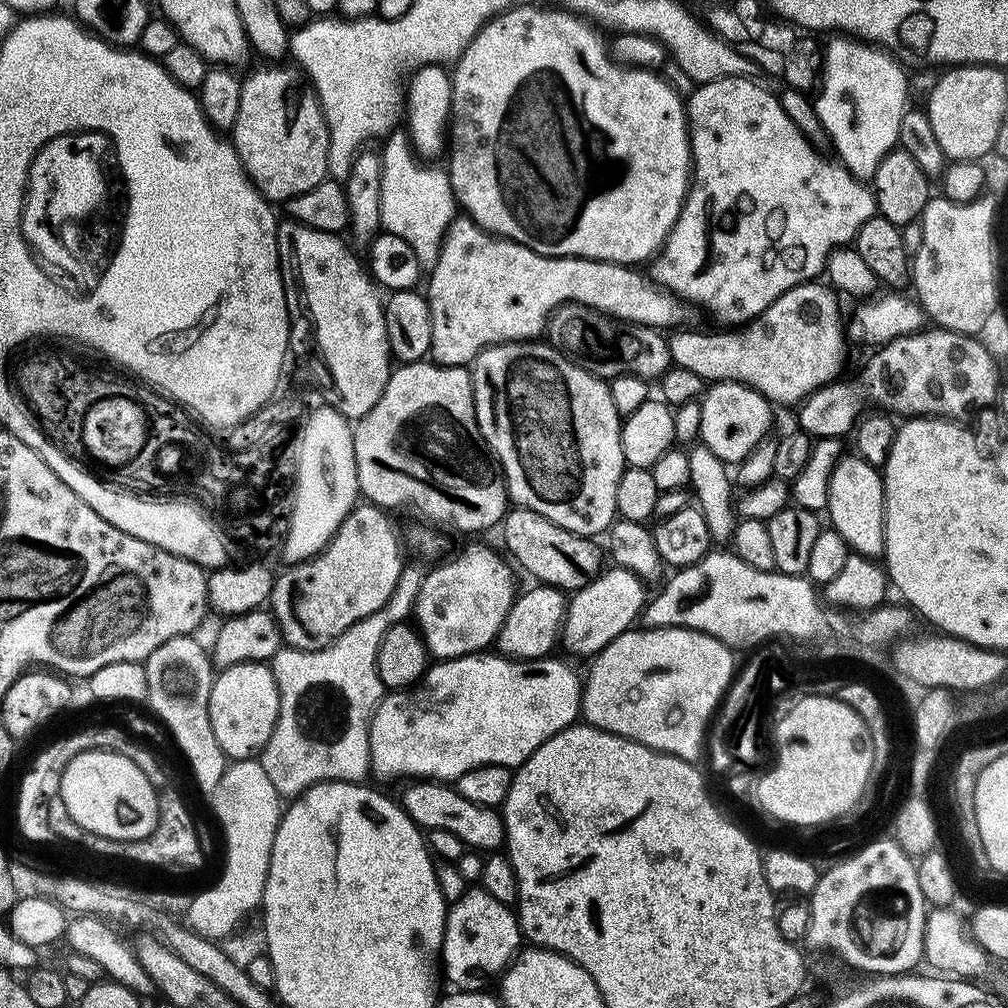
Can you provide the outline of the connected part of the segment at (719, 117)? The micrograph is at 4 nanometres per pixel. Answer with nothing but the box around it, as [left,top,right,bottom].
[650,76,877,326]

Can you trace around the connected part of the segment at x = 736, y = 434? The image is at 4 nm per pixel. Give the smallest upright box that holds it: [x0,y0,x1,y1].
[699,380,773,466]

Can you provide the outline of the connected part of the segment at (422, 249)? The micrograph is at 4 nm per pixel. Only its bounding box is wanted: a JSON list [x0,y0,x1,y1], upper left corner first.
[382,130,458,270]

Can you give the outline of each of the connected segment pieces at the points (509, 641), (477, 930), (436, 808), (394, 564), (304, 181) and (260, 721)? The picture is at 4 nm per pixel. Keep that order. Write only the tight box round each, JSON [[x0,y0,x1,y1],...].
[[494,583,569,660],[440,886,522,992],[398,778,505,854],[270,502,406,651],[230,66,330,202],[208,663,279,761]]

